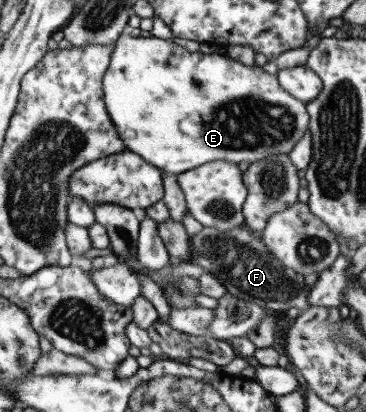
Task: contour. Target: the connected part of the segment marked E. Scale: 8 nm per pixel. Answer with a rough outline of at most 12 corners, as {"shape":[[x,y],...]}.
{"shape":[[124,28],[102,78],[127,150],[181,174],[289,154],[275,75]]}

